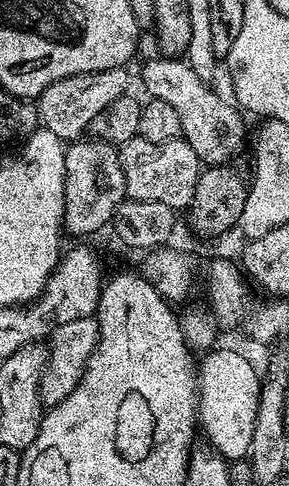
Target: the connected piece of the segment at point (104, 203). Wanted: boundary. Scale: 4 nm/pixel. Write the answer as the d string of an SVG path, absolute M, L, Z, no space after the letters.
M91 137L75 140L66 148L65 171L63 228L69 234L90 235L105 224L107 226L126 196L126 174L123 172L117 146Z

